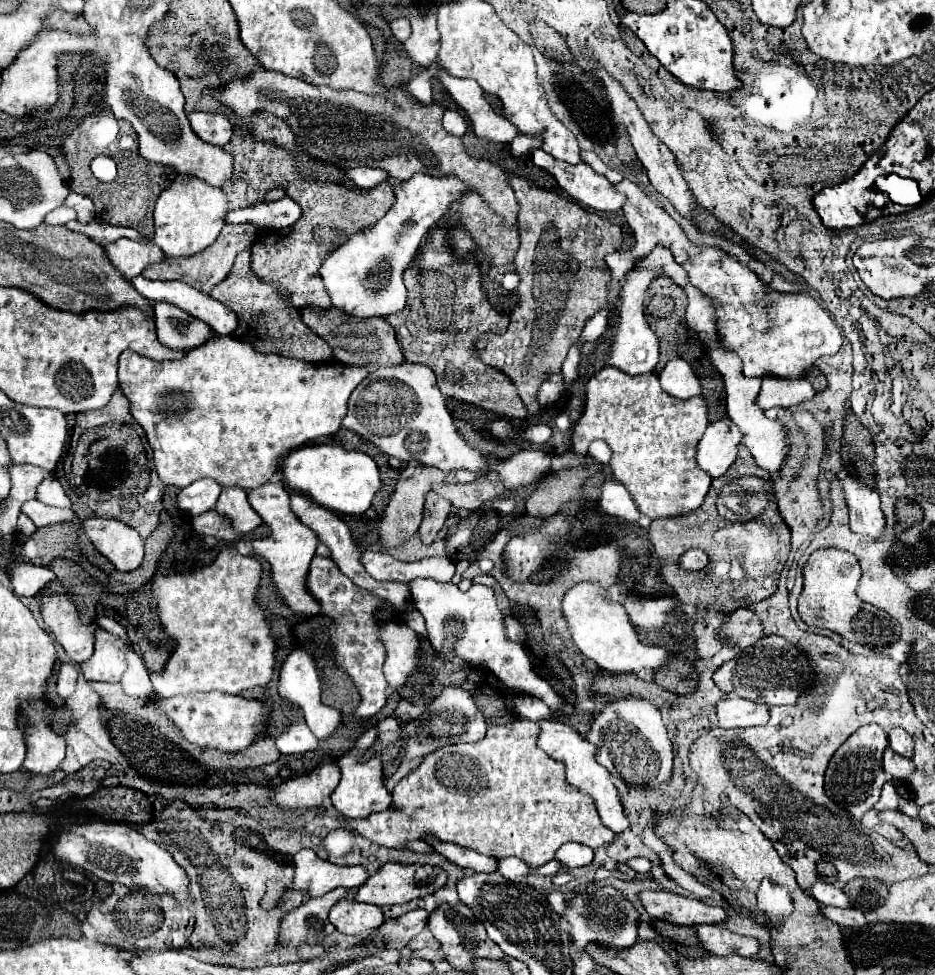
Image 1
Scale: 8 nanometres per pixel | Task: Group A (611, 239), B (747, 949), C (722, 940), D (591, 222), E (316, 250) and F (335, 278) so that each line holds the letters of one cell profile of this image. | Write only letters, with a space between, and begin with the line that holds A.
A D
B C
E
F

